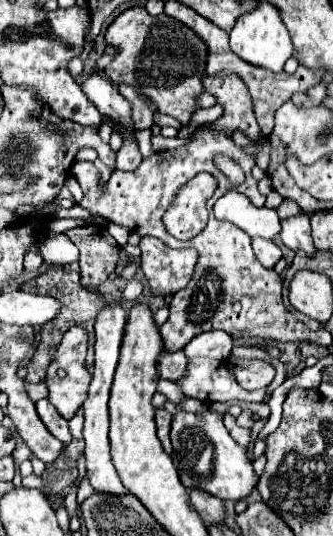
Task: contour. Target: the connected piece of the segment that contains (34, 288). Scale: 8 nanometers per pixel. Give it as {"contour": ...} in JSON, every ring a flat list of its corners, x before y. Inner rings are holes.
{"contour":[[49,267,45,273,41,273,39,277,27,281,21,285,21,291,27,291,27,293,39,293,39,295,51,295,53,299,59,301,61,309,59,309,59,315,55,319,51,319,49,323,45,323,41,327,41,341,37,345,37,351,35,351,35,357,25,365,27,369,27,381,29,383,39,383,43,381,45,373,47,373,47,365,51,363,51,357,63,337,63,333,71,327,71,325,81,325,81,327,87,327,89,333,93,335,93,325,95,325,95,319,97,315,101,313,101,309,107,305,105,297,99,293,99,291,93,291,93,289,83,289,79,285,79,277,75,271,67,271,65,267]]}

